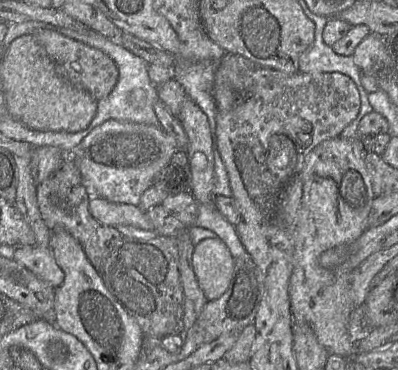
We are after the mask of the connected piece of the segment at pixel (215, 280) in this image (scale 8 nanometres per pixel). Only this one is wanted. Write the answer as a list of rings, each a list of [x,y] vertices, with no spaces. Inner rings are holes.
[[[220,238],[204,239],[195,246],[192,256],[194,273],[208,301],[220,298],[227,290],[234,259]]]

